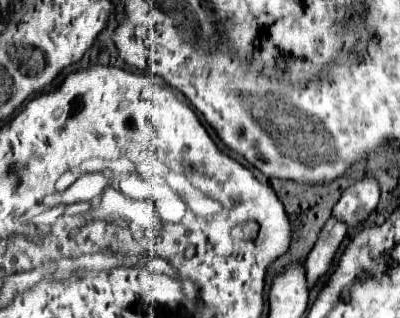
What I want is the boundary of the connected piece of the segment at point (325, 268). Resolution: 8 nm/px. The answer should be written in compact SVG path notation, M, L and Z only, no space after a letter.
M335 218L327 220L327 224L323 226L315 248L311 250L311 254L305 260L309 290L319 282L319 278L323 278L329 272L333 256L335 256L339 244L343 242L345 234L347 234L347 226Z

